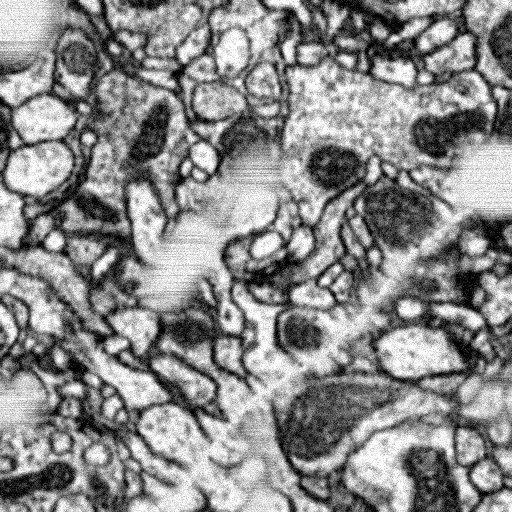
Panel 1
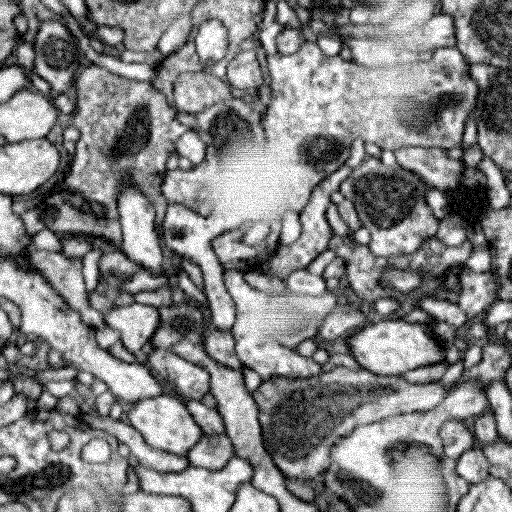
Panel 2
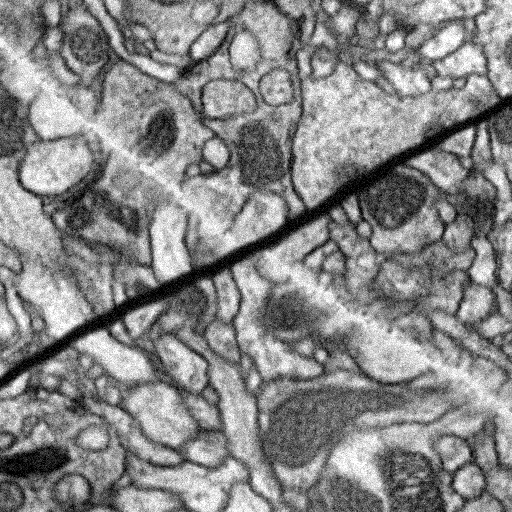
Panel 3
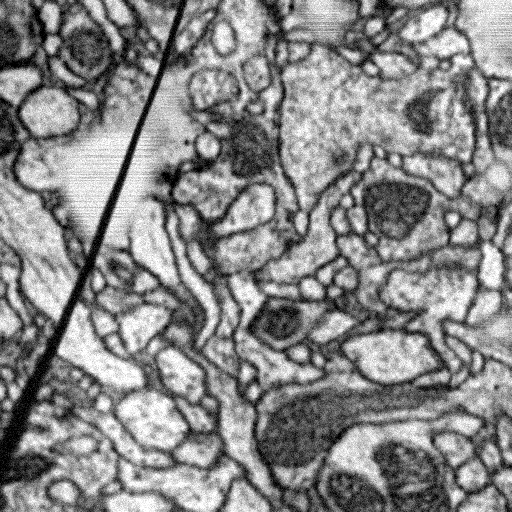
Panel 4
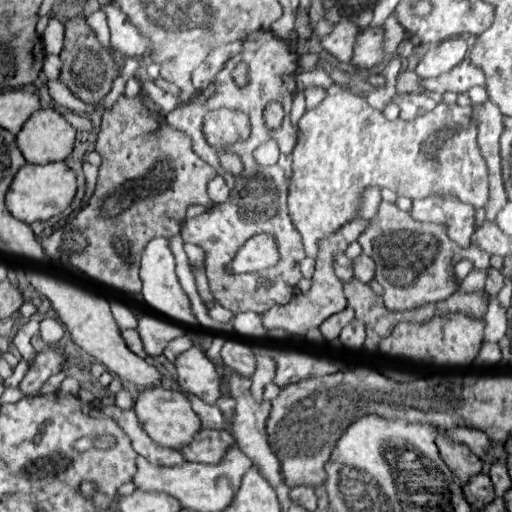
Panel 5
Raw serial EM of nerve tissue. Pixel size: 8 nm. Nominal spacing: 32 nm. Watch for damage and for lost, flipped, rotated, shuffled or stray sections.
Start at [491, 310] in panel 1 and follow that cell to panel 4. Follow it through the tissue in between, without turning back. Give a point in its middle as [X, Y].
[488, 304]

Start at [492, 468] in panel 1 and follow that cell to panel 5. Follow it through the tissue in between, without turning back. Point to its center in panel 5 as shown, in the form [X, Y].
[480, 492]

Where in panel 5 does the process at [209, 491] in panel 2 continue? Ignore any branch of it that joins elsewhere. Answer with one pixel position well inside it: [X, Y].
[208, 489]

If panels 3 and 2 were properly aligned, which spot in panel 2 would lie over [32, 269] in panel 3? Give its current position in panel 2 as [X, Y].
[6, 267]

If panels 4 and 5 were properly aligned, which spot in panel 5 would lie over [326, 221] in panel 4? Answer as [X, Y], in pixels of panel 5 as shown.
[333, 270]

